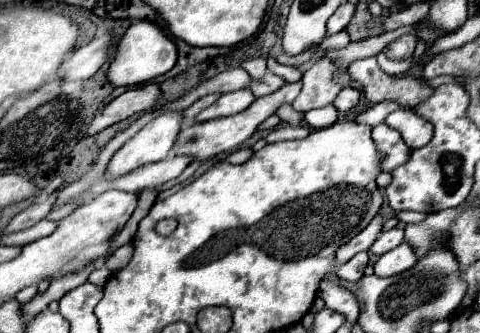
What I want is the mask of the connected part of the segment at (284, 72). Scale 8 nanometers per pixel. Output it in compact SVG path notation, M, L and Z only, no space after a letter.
M271 57L267 59L267 67L272 73L283 77L289 83L299 81L303 76L296 67L281 65Z

